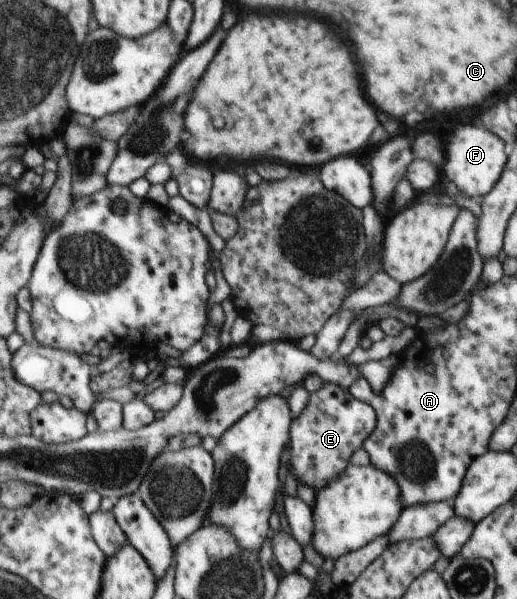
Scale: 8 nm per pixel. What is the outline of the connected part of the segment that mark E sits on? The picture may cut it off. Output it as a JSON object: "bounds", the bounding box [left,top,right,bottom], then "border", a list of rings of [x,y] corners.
{"bounds":[290,382,377,490],"border":[[[324,382],[322,389],[311,393],[307,409],[294,418],[290,446],[292,475],[298,484],[304,483],[320,490],[350,466],[352,454],[363,448],[376,427],[377,412],[371,404],[355,397],[350,389]]]}

